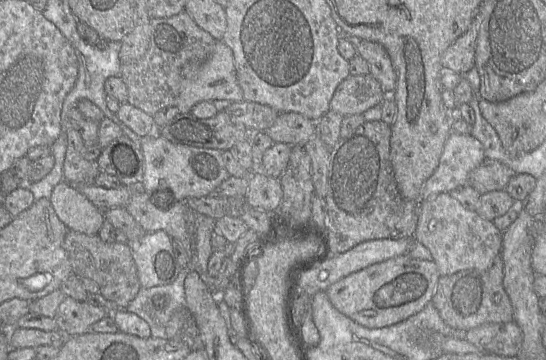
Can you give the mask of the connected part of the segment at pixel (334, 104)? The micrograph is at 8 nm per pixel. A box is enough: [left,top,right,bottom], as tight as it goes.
[330,74,386,115]

